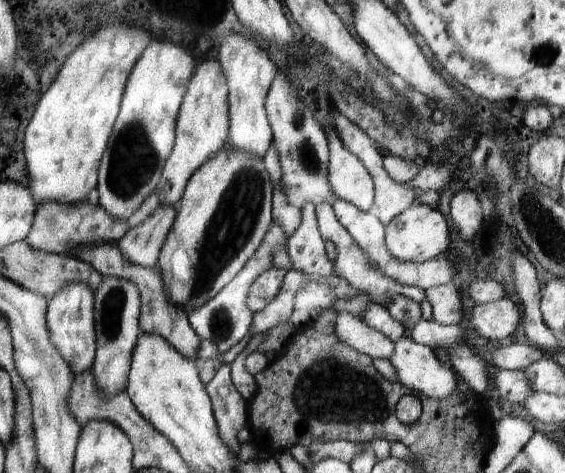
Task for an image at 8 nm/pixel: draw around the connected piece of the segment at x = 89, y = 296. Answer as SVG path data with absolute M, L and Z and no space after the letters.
M74 282L64 288L54 300L50 301L48 310L48 328L52 332L52 340L60 354L66 358L68 366L72 366L75 376L93 370L99 353L99 332L96 330L96 291L86 282Z

